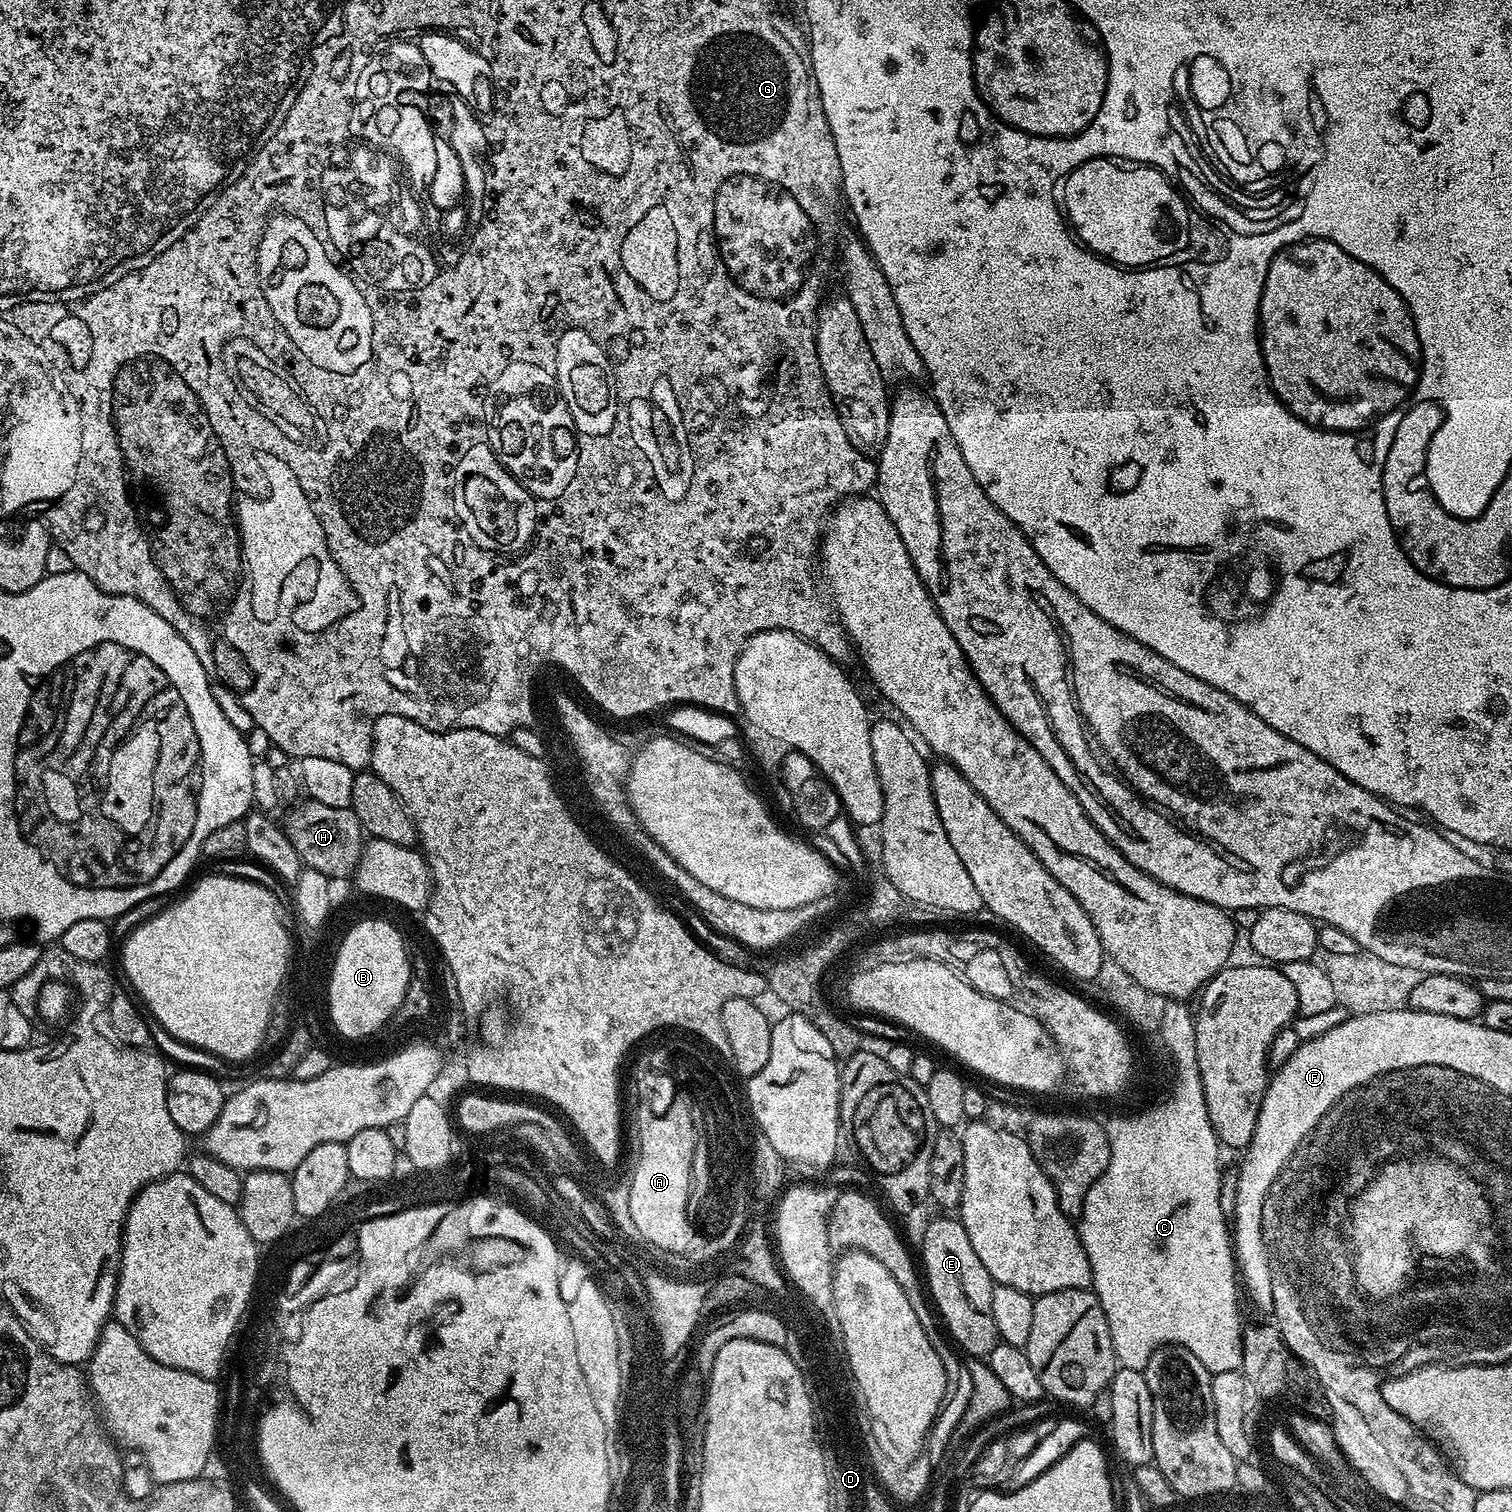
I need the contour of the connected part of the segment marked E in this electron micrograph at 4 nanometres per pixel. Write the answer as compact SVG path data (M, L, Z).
M940 1214L937 1220L929 1222L928 1229L924 1232L924 1245L920 1248L921 1257L919 1256L922 1276L931 1303L951 1343L965 1357L986 1358L990 1350L1001 1343L998 1326L994 1326L994 1310L990 1310L994 1281L986 1266L982 1266L974 1246L970 1246L970 1238L959 1219L952 1217L951 1220L948 1216L951 1215Z

